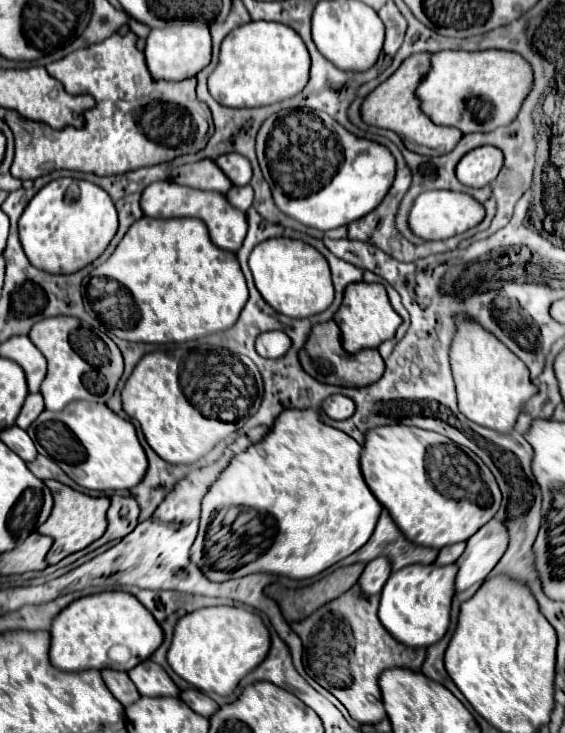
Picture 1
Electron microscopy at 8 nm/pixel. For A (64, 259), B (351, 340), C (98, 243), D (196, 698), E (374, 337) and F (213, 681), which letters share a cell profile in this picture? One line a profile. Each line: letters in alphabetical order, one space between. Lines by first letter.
A C
B E
D
F

